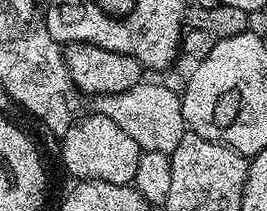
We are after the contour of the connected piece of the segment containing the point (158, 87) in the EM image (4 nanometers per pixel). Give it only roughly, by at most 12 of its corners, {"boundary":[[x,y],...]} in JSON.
{"boundary":[[144,81],[90,110],[163,157],[188,130],[180,92]]}

